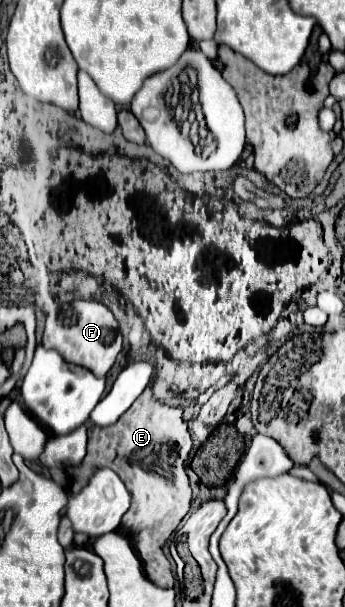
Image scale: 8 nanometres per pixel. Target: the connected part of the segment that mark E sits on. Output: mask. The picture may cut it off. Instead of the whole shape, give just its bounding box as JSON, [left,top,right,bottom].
[83,388,191,588]

